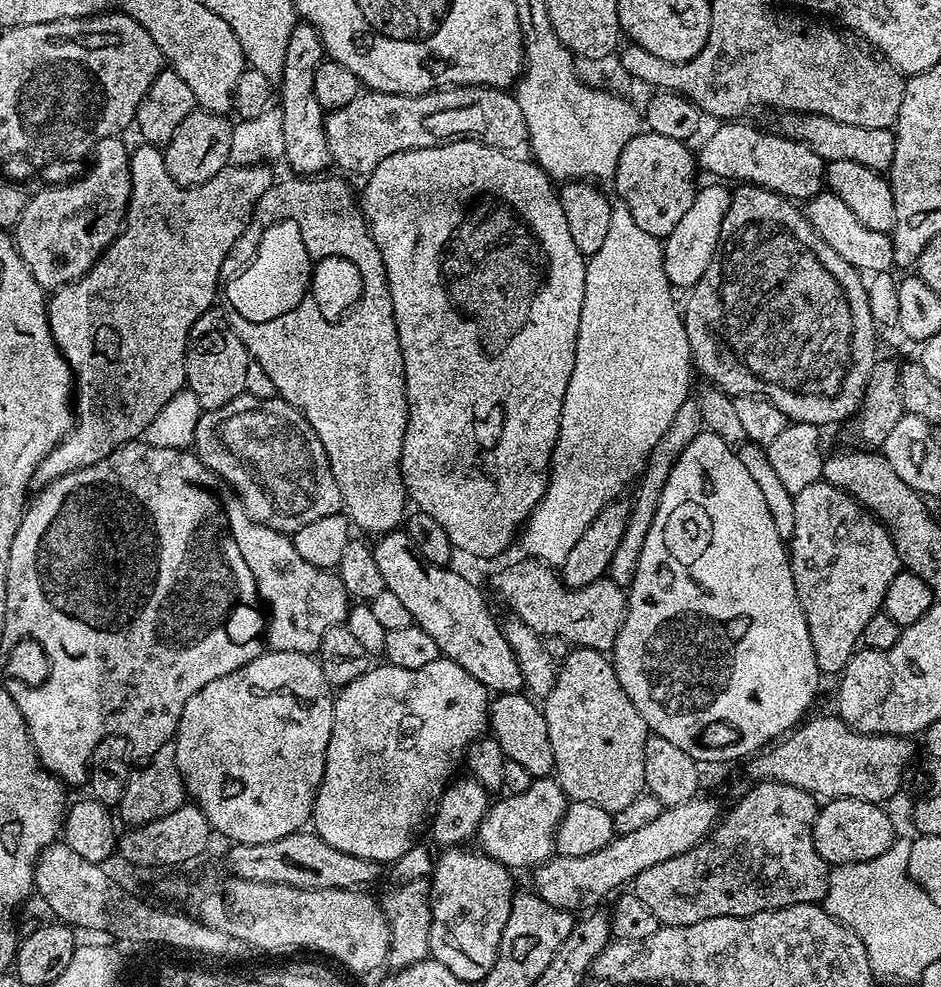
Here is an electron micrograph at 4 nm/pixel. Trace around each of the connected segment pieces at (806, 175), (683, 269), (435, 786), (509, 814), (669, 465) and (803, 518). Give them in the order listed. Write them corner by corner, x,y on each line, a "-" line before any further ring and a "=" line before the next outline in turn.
724,122
708,136
708,141
698,148
698,164
712,176
721,176
724,180
736,180
754,184
767,192
777,192
787,196
793,202
807,202
825,191
824,169
826,161
808,144
791,140
772,132
759,132
756,128
744,124
748,122
=
701,187
690,210
686,210
686,214
678,221
678,226
674,226
674,230
670,230
670,234
663,241
664,269
668,283
673,289
693,288
698,278
706,274
710,262
716,259
716,250
720,246
720,231
726,218
729,199
729,189
=
438,658
419,670
402,670
402,666
394,666
387,662
369,667
362,678
350,682
344,688
339,689
338,695
332,702
332,729
330,730
330,742
326,746
326,766
324,777
320,787
316,789
316,804
312,808
311,827
317,836
320,836
336,850
342,850
342,854
354,854
354,858
370,858
376,860
382,866
388,866
393,861
402,858
421,839
420,831
426,828
434,809
439,804
445,788
457,775
456,767
461,767
465,759
468,747
481,736
485,735
490,724
490,693
487,688
478,682
458,662
=
536,778
530,790
514,792
505,797
497,804
495,801
482,818
478,829
479,851
506,865
509,870
531,869
543,864
553,855
556,827
562,822
564,811
570,803
560,787
560,781
555,778
=
689,398
684,405
674,414
674,422
670,422
667,430
662,430
662,438
654,442
654,450
650,450
648,467
644,469
639,477
640,497
634,500
632,512
626,522
626,531
622,533
622,542
618,542
618,550
614,550
614,558
608,567
608,576
622,589
629,589
632,586
632,579
638,566
638,558
642,554
642,542
646,542
646,534
650,534
650,526
654,522
654,514
658,514
658,504
662,502
662,490
666,490
666,480
670,478
670,472
674,470
674,462
694,442
698,431
698,409
695,399
=
821,478
794,495
794,534
790,541
790,559
794,590
802,606
802,614
806,614
810,642
814,642
814,658
821,673
839,674
858,651
866,622
870,622
870,618
874,618
883,609
886,590
890,590
890,582
894,582
902,570
892,535
849,492

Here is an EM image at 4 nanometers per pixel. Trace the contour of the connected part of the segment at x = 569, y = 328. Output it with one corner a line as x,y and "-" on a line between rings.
456,140
453,144
439,144
433,148
422,150
406,150
402,154
390,154
390,158
378,162
375,170
363,181
364,196
362,192
362,211
365,220
368,221
368,229
382,254
382,262
386,266
386,278
390,290
390,302
394,306
394,322
398,326
398,342
402,350
402,366
404,367
404,385
406,386
406,398
408,399
408,425
406,426
406,438
402,442
402,458
400,469
407,495
417,509
430,518
437,520
442,525
442,530
450,538
453,549
465,552
468,556
481,556
488,560
491,556
500,556
508,548
512,539
517,539
518,533
523,529
527,519
536,508
536,503
544,496
548,489
550,479
550,465
552,452
556,448
556,439
560,437
560,415
566,398
566,386
574,374
574,362
576,361
576,343
578,342
578,330
580,329
580,311
584,305
584,269
586,257
580,253
578,246
574,246
574,238
570,238
570,230
566,227
566,214
562,214
562,202
554,187
553,181
547,172
540,169
539,164
531,159
520,160
519,155
510,152
500,152
497,148
491,148
485,144
479,144
473,140

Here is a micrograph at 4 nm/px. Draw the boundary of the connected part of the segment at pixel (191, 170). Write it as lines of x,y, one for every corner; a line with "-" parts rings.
197,110
191,112
178,125
178,130
163,145
164,165
174,183
182,188
193,188
218,174
218,170
229,167
230,142
233,121
219,112

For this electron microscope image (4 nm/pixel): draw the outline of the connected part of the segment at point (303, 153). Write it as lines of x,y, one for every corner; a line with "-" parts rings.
298,22
294,26
293,34
290,35
290,42
287,43
286,60
283,63
282,74
278,81
278,105
284,112
282,114
283,129
285,135
285,152
283,159
293,168
295,175
300,178
315,178
329,171
328,166
333,163
330,148
327,145
326,130
324,121
326,110
320,104
320,94
316,90
316,82
320,65
324,63
326,53
324,43
313,24

